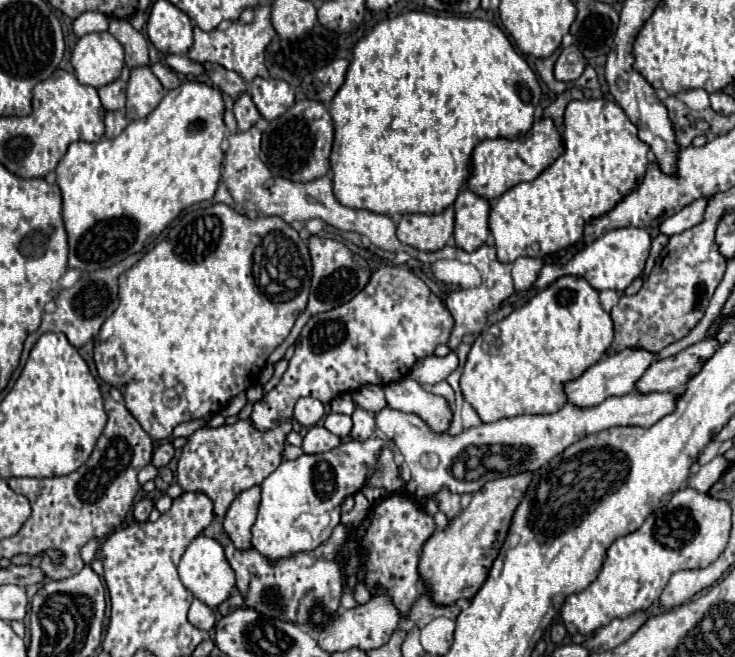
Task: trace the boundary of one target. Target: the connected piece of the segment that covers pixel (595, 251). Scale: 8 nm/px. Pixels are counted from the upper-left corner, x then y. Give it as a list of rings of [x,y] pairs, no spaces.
[[[626,226],[626,228],[610,230],[604,236],[600,236],[598,240],[594,240],[592,244],[588,244],[584,250],[580,250],[568,264],[564,264],[564,266],[558,266],[558,264],[552,264],[552,262],[544,264],[544,268],[538,274],[538,280],[528,290],[522,290],[522,292],[516,290],[508,300],[504,300],[504,304],[522,304],[524,298],[532,296],[536,290],[542,290],[542,288],[550,286],[556,278],[566,276],[566,274],[586,278],[588,284],[596,290],[624,292],[630,286],[630,282],[642,274],[648,254],[650,254],[650,236],[644,228]]]

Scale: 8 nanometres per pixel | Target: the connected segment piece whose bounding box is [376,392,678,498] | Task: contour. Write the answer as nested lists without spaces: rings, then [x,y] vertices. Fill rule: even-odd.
[[[630,392],[626,396],[608,398],[592,408],[576,408],[572,404],[564,404],[554,414],[504,418],[492,424],[482,424],[464,430],[460,436],[436,434],[416,414],[406,414],[388,406],[376,414],[376,424],[386,434],[386,438],[390,438],[404,454],[404,462],[408,464],[412,474],[410,482],[406,484],[406,490],[412,496],[428,498],[432,496],[428,492],[438,492],[440,488],[448,488],[454,494],[474,494],[490,480],[512,476],[522,470],[534,472],[580,438],[602,432],[612,426],[648,428],[674,410],[676,398],[676,392]]]

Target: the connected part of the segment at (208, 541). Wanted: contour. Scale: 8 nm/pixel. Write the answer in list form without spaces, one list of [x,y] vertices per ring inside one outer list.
[[[200,534],[198,538],[194,538],[190,542],[190,546],[186,548],[186,552],[182,554],[180,558],[180,564],[178,564],[178,574],[180,574],[180,580],[182,584],[200,600],[204,602],[208,608],[216,608],[218,604],[222,604],[232,588],[234,588],[234,582],[236,582],[236,576],[224,556],[224,548],[220,546],[218,540],[214,538],[208,538],[204,534]]]

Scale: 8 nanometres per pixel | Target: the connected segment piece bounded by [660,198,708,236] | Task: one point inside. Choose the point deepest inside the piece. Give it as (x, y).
(690, 216)

